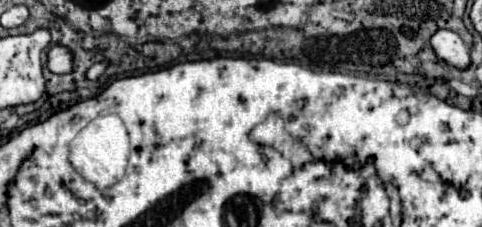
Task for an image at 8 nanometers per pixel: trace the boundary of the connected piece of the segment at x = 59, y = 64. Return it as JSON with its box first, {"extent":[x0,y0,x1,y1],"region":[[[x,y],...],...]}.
{"extent":[48,45,73,74],"region":[[[56,45],[48,51],[48,67],[55,74],[67,74],[72,72],[73,54],[68,47]]]}

